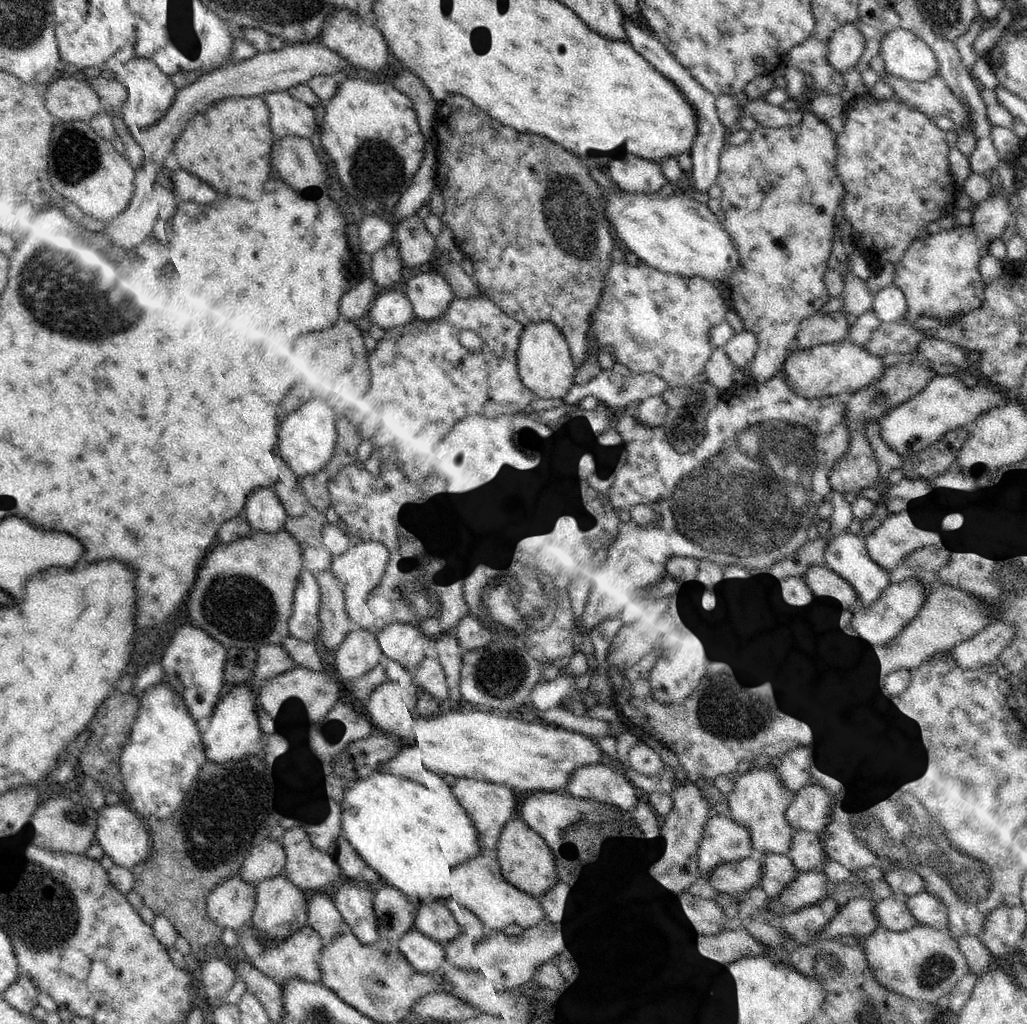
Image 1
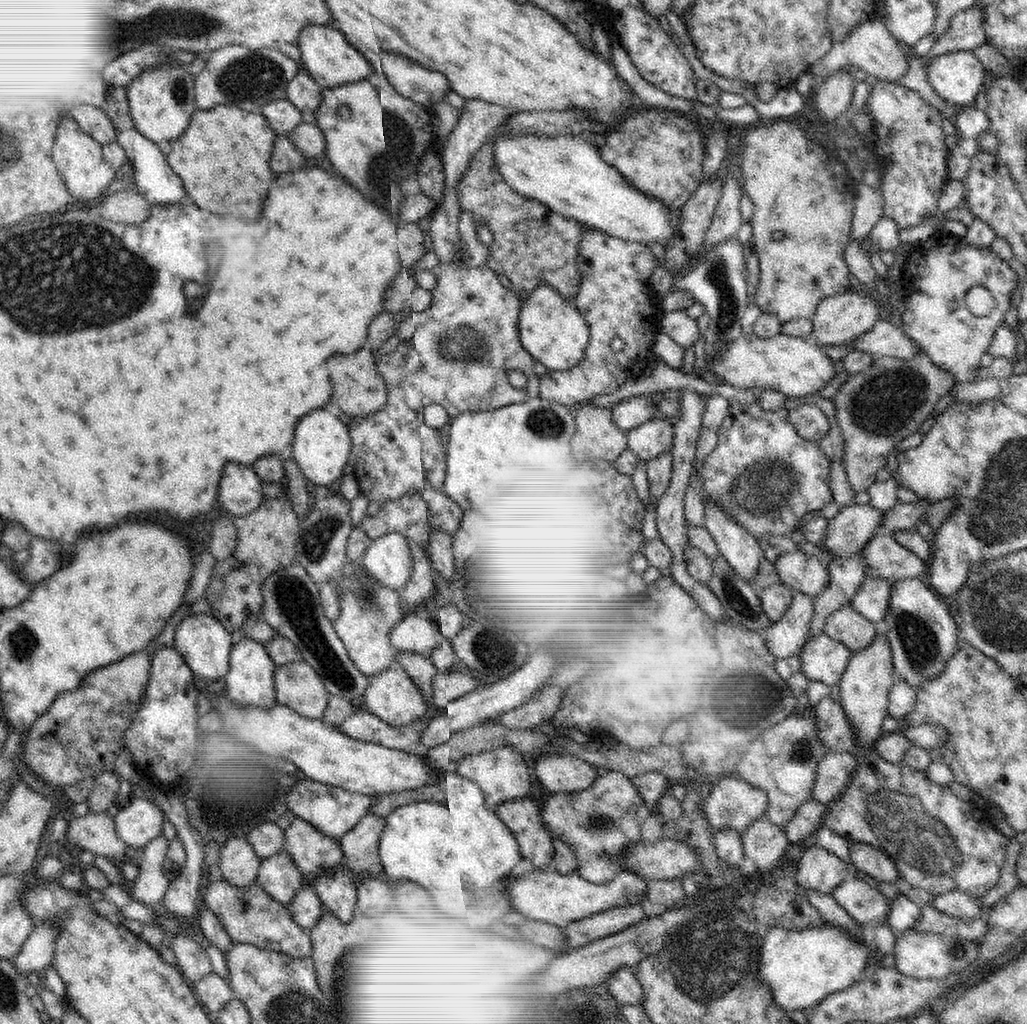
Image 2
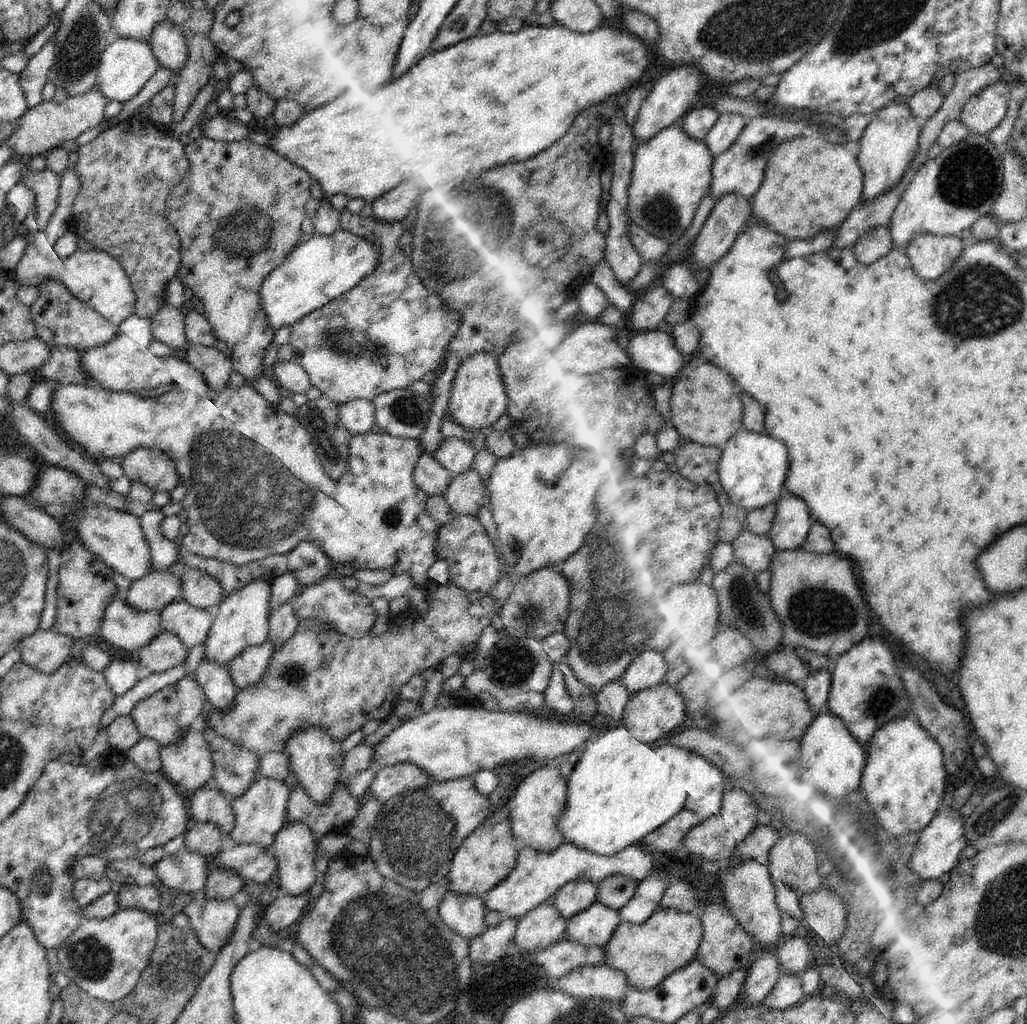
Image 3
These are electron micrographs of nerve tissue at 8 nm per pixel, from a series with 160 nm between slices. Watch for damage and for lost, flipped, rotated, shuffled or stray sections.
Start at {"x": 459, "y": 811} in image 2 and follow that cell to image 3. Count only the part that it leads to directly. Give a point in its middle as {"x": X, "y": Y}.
{"x": 630, "y": 779}

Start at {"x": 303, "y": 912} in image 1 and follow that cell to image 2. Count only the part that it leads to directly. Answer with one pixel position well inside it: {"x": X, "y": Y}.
{"x": 279, "y": 876}

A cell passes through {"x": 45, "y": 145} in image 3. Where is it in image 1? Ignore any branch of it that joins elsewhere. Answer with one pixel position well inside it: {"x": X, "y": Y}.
{"x": 932, "y": 98}

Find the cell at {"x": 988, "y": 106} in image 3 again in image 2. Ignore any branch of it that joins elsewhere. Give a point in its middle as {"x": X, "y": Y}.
{"x": 93, "y": 123}

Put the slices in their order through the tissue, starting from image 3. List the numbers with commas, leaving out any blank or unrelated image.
3, 1, 2

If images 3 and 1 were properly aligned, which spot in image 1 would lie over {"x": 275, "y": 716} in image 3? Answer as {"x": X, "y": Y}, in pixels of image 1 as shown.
{"x": 733, "y": 729}

